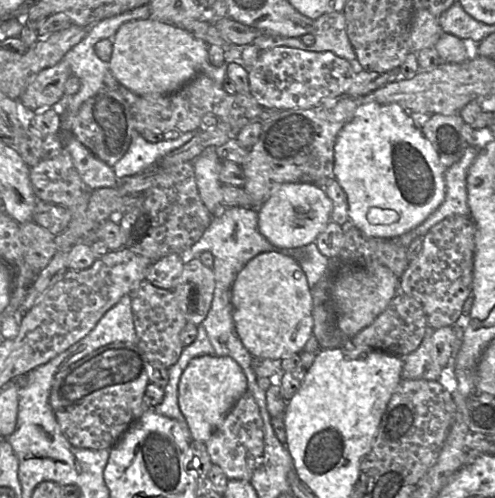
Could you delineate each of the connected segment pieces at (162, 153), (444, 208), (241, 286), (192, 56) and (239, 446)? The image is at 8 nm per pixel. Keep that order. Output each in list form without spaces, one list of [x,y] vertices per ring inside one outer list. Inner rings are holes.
[[[200,130],[182,133],[175,140],[148,142],[138,132],[133,132],[131,144],[125,155],[113,166],[118,180],[145,172],[172,151],[189,142]]]
[[[469,146],[460,160],[445,171],[446,194],[442,204],[416,228],[392,239],[397,239],[399,244],[408,248],[414,239],[424,237],[431,227],[445,218],[452,215],[470,216],[466,179],[469,167],[479,151],[479,149]]]
[[[264,252],[250,260],[231,289],[236,332],[252,357],[282,359],[301,353],[312,335],[313,299],[306,275],[291,256]]]
[[[152,18],[125,22],[112,38],[112,43],[113,52],[109,61],[111,73],[121,85],[143,97],[161,96],[175,92],[202,72],[204,63],[209,61],[209,45],[205,41],[195,38],[180,26]]]
[[[245,392],[227,413],[222,424],[205,442],[212,464],[222,468],[229,480],[250,481],[260,463],[264,449],[264,425],[258,405],[250,392]]]

